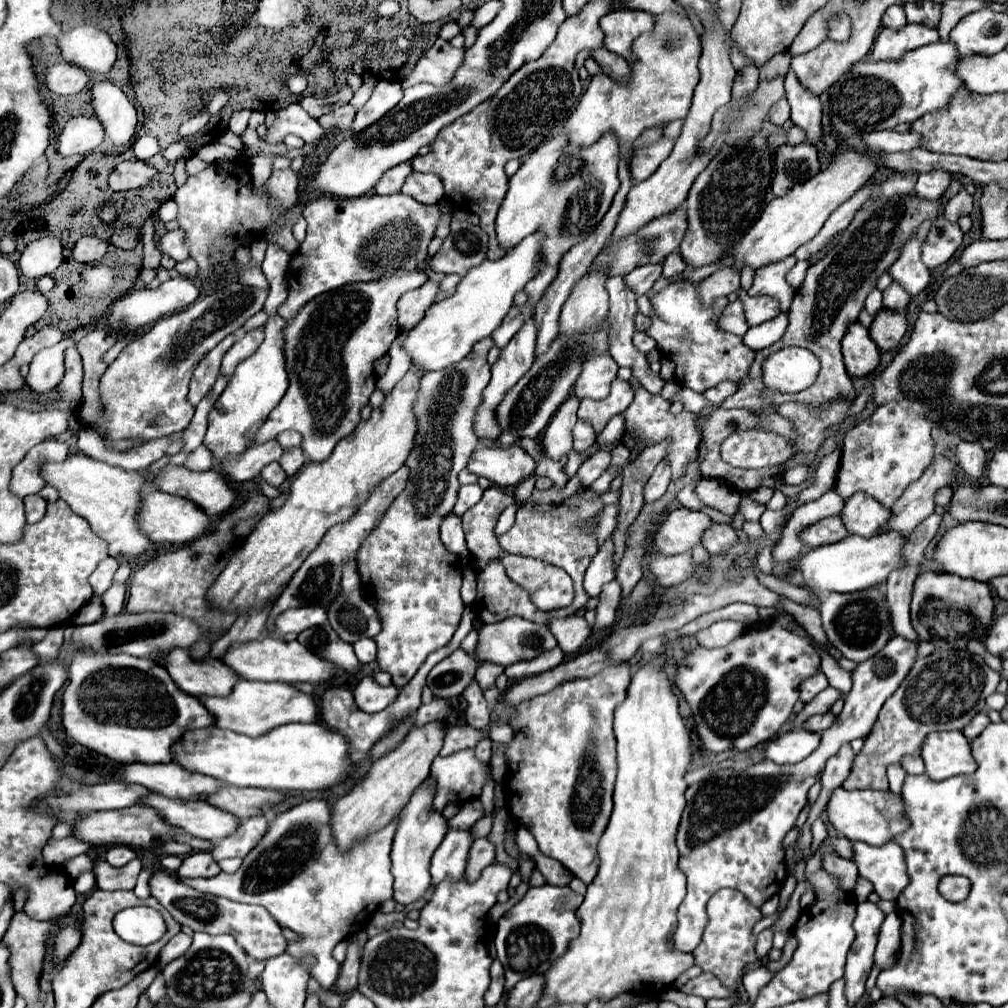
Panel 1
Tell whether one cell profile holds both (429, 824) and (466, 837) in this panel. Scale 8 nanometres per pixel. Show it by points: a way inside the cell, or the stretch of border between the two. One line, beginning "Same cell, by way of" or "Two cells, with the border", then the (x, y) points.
Two cells, with the border (433, 887), (430, 872), (431, 859), (435, 851), (440, 848), (440, 844), (450, 828)

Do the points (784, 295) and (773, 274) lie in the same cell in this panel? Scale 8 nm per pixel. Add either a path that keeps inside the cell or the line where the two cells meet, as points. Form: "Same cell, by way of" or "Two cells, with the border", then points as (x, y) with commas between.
Same cell, by way of (778, 285)

